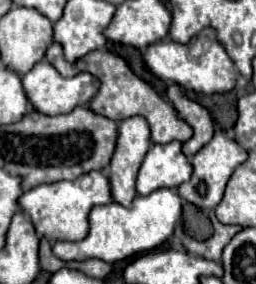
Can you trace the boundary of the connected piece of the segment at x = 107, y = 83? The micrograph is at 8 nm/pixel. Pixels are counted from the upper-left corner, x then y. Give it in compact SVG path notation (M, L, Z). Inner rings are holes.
M53 42L45 54L45 58L57 68L59 74L73 74L73 72L91 72L93 76L97 76L101 80L101 88L99 92L95 94L95 98L91 100L91 110L95 110L97 114L103 114L115 122L121 122L125 118L131 118L135 114L141 114L147 118L149 126L151 126L151 140L155 144L167 144L167 142L173 142L173 140L179 140L179 142L187 142L191 136L193 136L193 128L177 114L177 110L173 108L173 104L169 104L167 100L163 100L151 84L147 84L145 80L141 80L139 76L133 74L133 70L129 68L129 64L109 52L107 48L103 50L93 50L91 54L83 56L79 62L67 62L63 58L63 48Z

